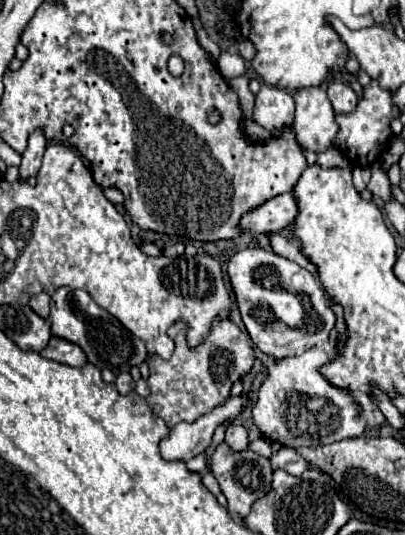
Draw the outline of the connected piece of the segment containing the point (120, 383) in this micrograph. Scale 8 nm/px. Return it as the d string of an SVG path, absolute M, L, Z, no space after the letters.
M121 373L121 375L117 377L117 381L115 381L115 387L117 387L117 391L119 391L121 395L127 395L127 393L131 393L131 391L135 389L135 381L131 379L129 373Z

